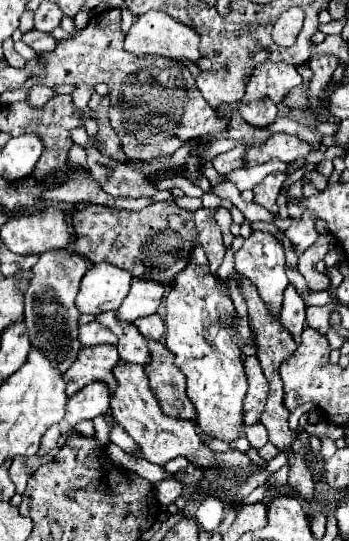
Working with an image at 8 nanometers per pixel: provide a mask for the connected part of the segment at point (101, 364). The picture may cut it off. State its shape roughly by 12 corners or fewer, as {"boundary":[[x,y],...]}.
{"boundary":[[116,345],[82,347],[66,371],[66,393],[92,381],[116,387]]}

